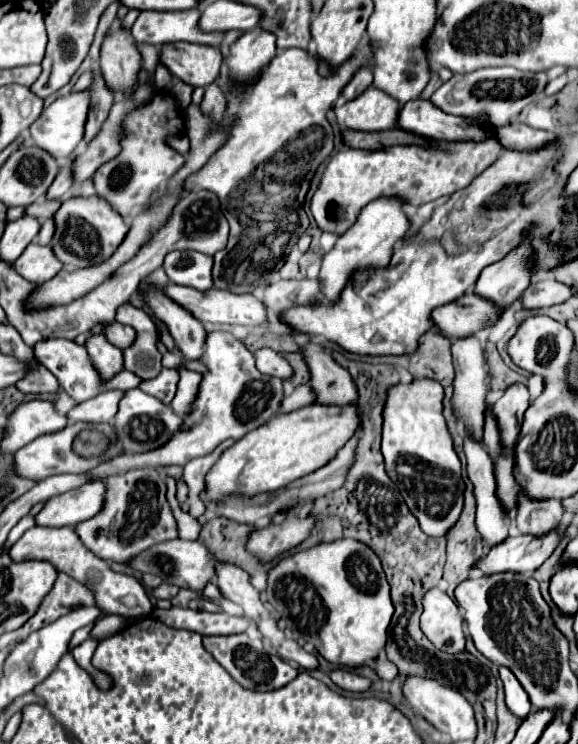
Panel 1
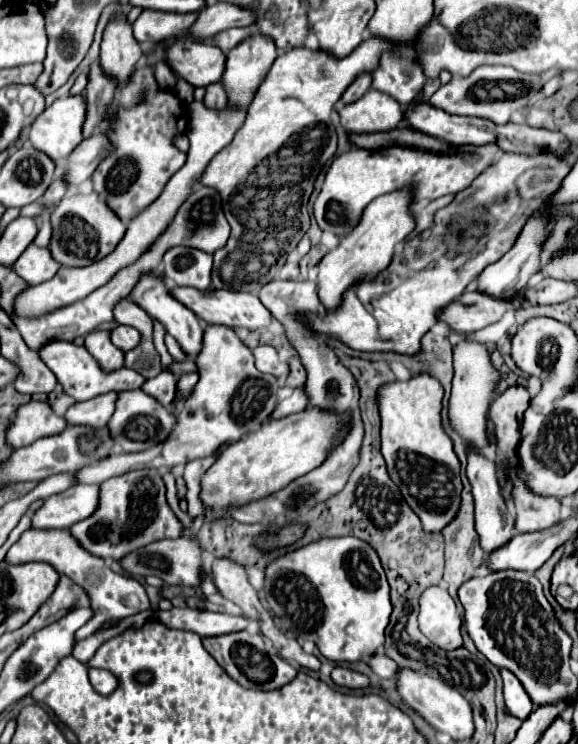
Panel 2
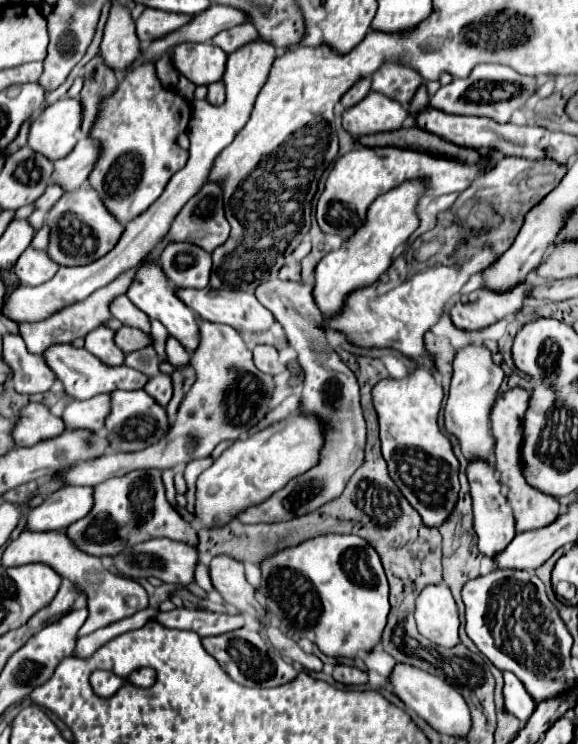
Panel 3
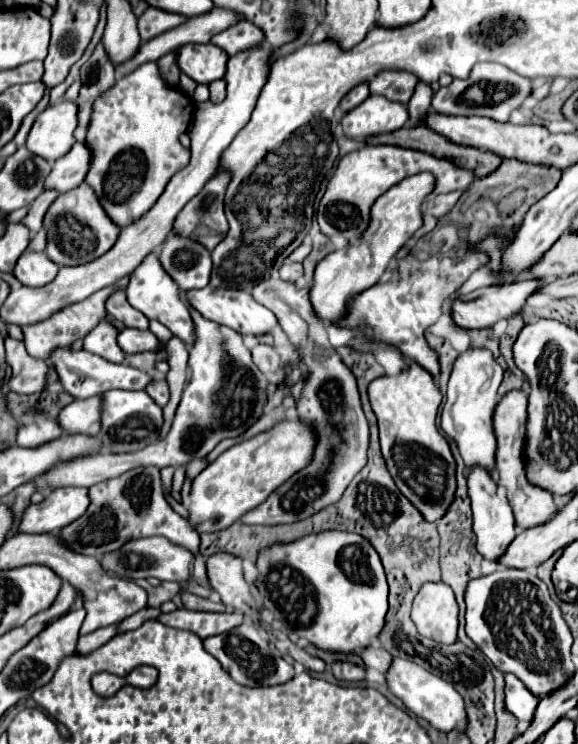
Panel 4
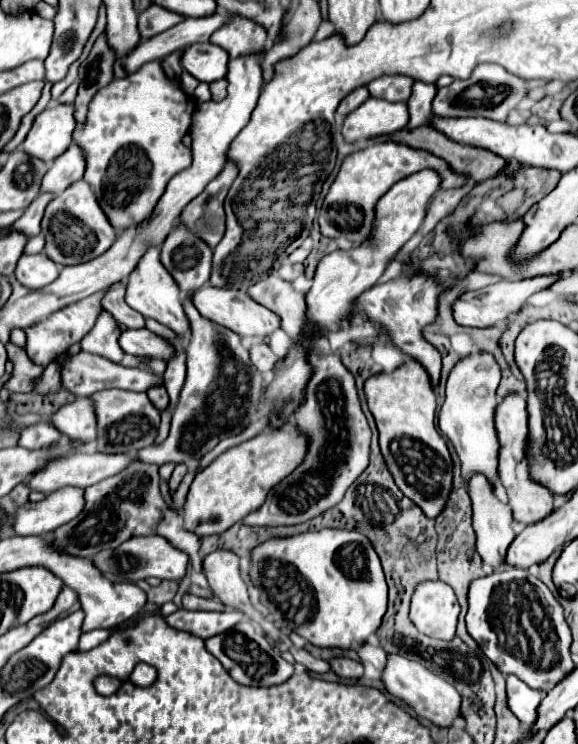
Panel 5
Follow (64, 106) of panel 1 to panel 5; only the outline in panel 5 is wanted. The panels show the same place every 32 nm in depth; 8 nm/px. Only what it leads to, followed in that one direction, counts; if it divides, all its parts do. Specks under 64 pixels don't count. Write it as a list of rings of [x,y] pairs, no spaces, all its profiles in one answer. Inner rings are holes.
[[[52,104],[40,112],[22,142],[22,150],[28,156],[50,164],[72,144],[72,130],[76,126],[72,104]]]

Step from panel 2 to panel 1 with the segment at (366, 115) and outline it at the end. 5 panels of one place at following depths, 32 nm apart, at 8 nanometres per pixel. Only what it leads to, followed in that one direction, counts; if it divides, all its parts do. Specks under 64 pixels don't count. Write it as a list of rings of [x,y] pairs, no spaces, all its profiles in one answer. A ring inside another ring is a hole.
[[[368,88],[356,100],[350,100],[334,108],[338,124],[346,130],[360,132],[382,132],[392,130],[398,124],[400,104],[392,96],[380,92],[378,88]]]

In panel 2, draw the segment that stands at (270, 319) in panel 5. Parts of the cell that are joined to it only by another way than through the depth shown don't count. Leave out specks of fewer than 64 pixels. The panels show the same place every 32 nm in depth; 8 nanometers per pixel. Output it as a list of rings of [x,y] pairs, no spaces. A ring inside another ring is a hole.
[[[172,288],[170,290],[176,300],[180,300],[184,306],[188,306],[198,318],[202,318],[208,324],[224,324],[232,328],[248,328],[248,330],[258,330],[266,328],[272,322],[272,314],[262,306],[262,302],[250,294],[250,292],[232,292],[232,290],[196,290],[196,288]]]

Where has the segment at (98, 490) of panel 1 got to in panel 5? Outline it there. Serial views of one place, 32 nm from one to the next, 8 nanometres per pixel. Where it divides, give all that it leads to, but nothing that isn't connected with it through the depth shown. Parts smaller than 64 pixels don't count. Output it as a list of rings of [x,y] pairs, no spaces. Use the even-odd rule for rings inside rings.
[[[60,488],[48,494],[42,502],[26,502],[22,504],[10,528],[16,536],[42,536],[54,532],[58,526],[66,524],[74,516],[80,514],[84,506],[84,490],[82,488]]]

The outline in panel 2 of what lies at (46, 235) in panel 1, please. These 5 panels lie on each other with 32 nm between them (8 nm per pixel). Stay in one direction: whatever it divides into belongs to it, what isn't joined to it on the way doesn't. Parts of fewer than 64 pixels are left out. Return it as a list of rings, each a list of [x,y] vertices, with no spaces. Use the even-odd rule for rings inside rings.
[[[44,220],[44,224],[40,226],[40,230],[38,230],[36,238],[34,238],[34,244],[36,244],[38,248],[46,248],[46,246],[50,244],[50,236],[52,236],[52,228],[50,228],[48,220]]]

